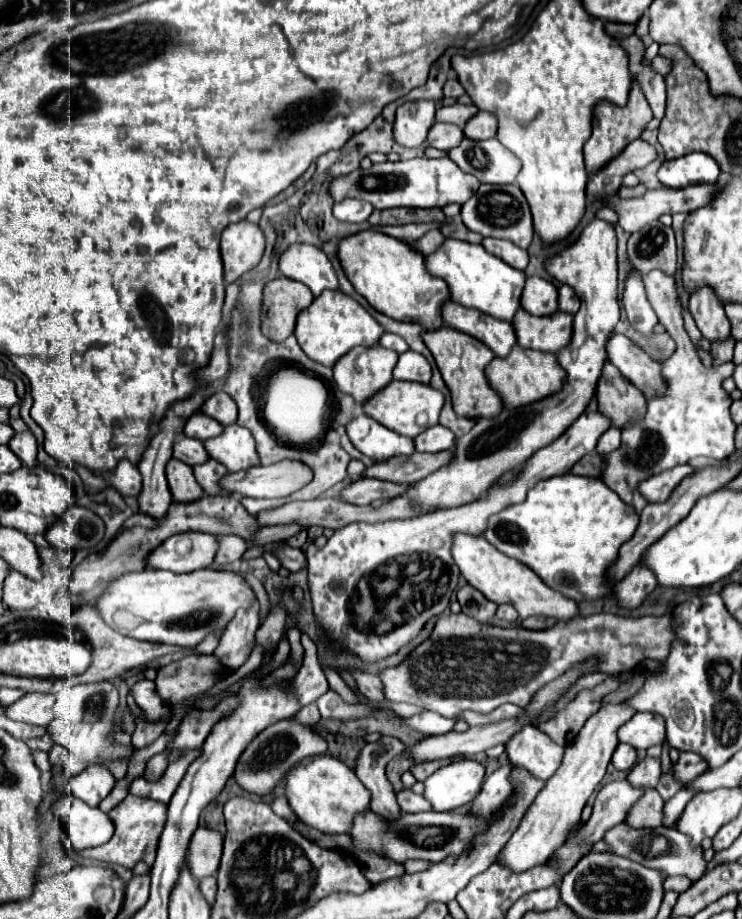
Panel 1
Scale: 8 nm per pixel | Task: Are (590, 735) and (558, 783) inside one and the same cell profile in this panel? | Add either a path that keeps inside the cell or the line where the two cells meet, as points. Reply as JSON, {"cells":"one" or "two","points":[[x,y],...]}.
{"cells":"one","points":[[578,759]]}

